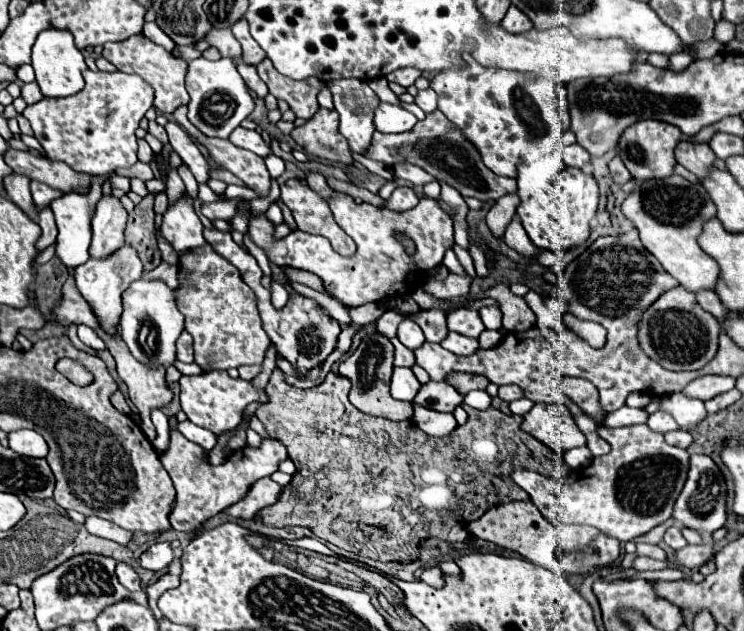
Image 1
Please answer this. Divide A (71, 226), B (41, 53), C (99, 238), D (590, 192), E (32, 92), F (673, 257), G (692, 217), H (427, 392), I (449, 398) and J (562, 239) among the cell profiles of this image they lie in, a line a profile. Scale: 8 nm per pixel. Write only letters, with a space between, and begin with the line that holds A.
A
B
C
D J
E
F G
H I

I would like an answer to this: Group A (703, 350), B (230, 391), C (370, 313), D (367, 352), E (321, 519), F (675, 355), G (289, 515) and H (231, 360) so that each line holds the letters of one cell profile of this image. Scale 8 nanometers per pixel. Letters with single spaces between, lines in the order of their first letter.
A F
B
C
D
E G
H

